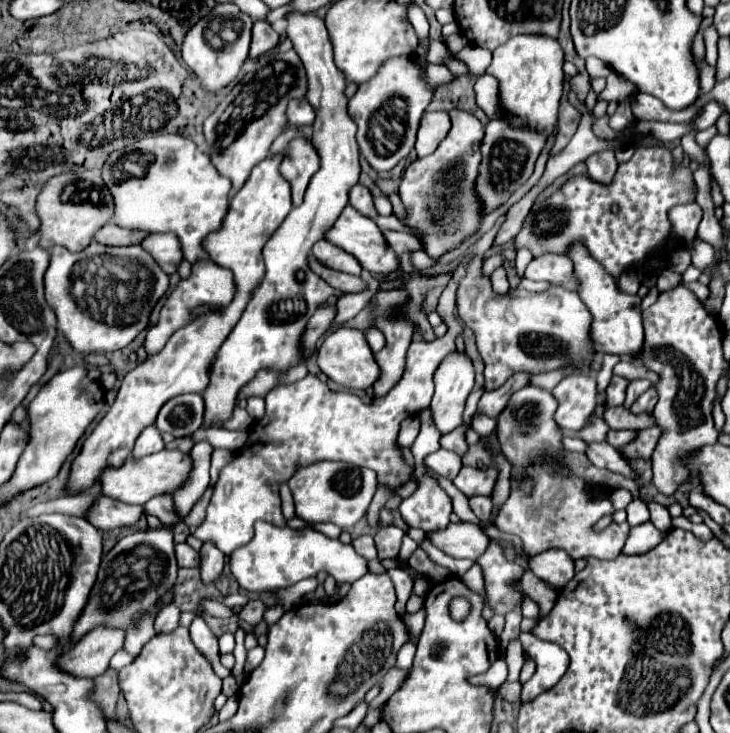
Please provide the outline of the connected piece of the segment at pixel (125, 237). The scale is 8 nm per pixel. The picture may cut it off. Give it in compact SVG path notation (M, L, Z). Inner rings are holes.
M108 223L104 225L102 229L98 229L94 233L94 241L96 243L102 243L102 245L134 245L138 243L140 239L144 239L146 233L144 231L126 231L122 227L114 227L114 223Z

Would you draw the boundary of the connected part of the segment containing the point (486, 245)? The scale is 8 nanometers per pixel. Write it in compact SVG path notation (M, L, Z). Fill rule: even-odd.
M498 225L494 229L490 229L488 233L484 233L474 245L470 245L464 255L452 259L450 263L442 264L437 263L431 268L430 275L427 276L439 276L446 273L453 274L457 267L461 264L463 259L470 257L470 263L466 265L466 275L462 277L457 290L457 310L460 319L474 331L474 337L476 337L476 347L482 355L482 361L486 365L484 369L484 387L486 391L492 391L492 389L498 389L504 385L504 381L518 373L518 371L526 371L530 375L540 375L540 373L550 373L550 371L556 371L556 369L572 369L574 373L592 373L590 371L590 365L594 361L594 345L592 345L592 339L590 339L590 325L592 325L592 315L588 311L588 307L580 301L578 293L570 293L562 287L550 287L546 291L540 291L540 293L530 293L526 289L516 289L514 293L508 293L508 295L496 295L490 287L490 279L482 275L482 259L486 255L486 251L492 247L494 243L494 237L496 237L496 231L498 231Z

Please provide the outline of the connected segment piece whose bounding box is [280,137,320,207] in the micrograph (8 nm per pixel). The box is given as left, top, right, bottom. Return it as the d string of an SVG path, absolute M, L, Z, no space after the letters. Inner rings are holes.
M304 137L292 139L280 163L280 175L292 187L292 205L294 207L302 203L308 181L318 169L320 169L320 157L318 157L316 147Z

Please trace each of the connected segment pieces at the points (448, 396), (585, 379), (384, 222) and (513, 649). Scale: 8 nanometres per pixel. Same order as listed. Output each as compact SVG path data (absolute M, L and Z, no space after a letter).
M452 351L434 373L434 397L430 403L440 433L450 433L462 423L466 399L474 387L474 367L466 353Z
M568 375L552 393L558 399L558 411L554 415L556 423L574 433L584 429L596 407L596 381L588 375Z
M393 214L391 216L378 216L376 220L377 225L381 230L395 230L395 231L406 231L415 233L413 229L406 227L401 221L399 221L396 216Z
M512 641L506 649L506 663L508 663L508 681L518 681L518 671L522 669L524 665L524 659L522 659L522 647L518 641Z

